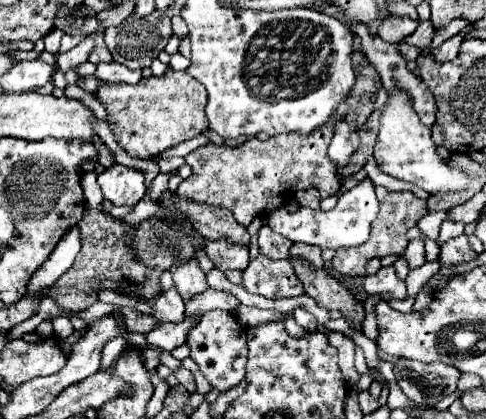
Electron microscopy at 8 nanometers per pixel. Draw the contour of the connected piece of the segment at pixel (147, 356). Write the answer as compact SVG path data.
M126 344L126 346L124 346L124 354L126 354L126 352L130 352L130 350L138 350L140 360L142 360L142 364L144 364L144 368L146 368L146 370L156 370L156 368L160 366L160 354L162 354L162 350L160 350L160 348L150 346L150 344L146 344L146 346Z

